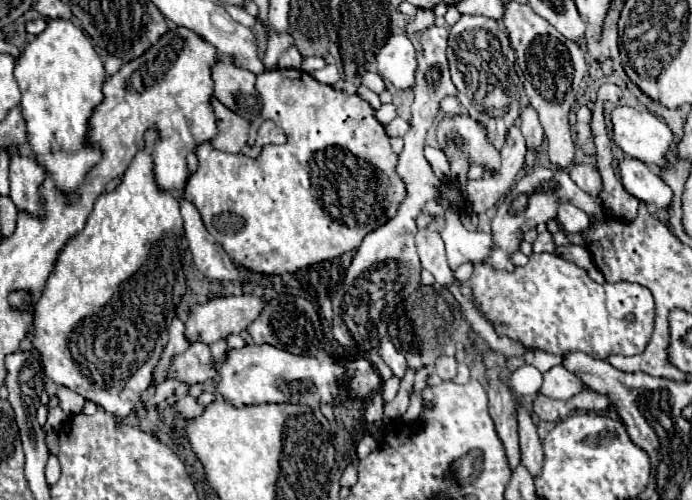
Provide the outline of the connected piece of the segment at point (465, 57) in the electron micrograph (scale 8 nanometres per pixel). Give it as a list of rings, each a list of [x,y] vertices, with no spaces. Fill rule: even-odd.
[[[463,15],[459,23],[449,29],[447,59],[459,101],[473,119],[481,119],[481,123],[489,127],[489,139],[501,149],[505,131],[509,131],[519,117],[519,77],[515,73],[515,51],[509,45],[507,33],[495,19]]]

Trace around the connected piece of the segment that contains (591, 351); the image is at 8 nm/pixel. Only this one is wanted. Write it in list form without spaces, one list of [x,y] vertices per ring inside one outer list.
[[[531,253],[525,267],[517,267],[513,273],[493,271],[481,263],[469,279],[477,303],[481,303],[485,317],[495,325],[495,331],[511,339],[519,339],[527,349],[541,349],[553,355],[565,355],[573,351],[587,353],[593,359],[607,359],[609,355],[639,355],[645,351],[655,323],[655,301],[651,291],[639,283],[595,283],[585,269],[555,255],[555,253]]]

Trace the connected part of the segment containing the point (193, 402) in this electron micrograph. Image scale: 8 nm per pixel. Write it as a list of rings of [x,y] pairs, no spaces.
[[[187,395],[187,397],[183,397],[183,399],[177,403],[177,411],[179,411],[181,417],[193,419],[193,417],[199,417],[199,415],[205,411],[205,407],[197,401],[197,397]]]

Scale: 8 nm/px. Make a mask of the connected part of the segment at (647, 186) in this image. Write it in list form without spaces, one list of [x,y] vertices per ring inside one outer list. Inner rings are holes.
[[[625,159],[619,163],[623,187],[643,203],[655,205],[659,211],[669,211],[673,201],[671,187],[645,163],[637,159]]]

